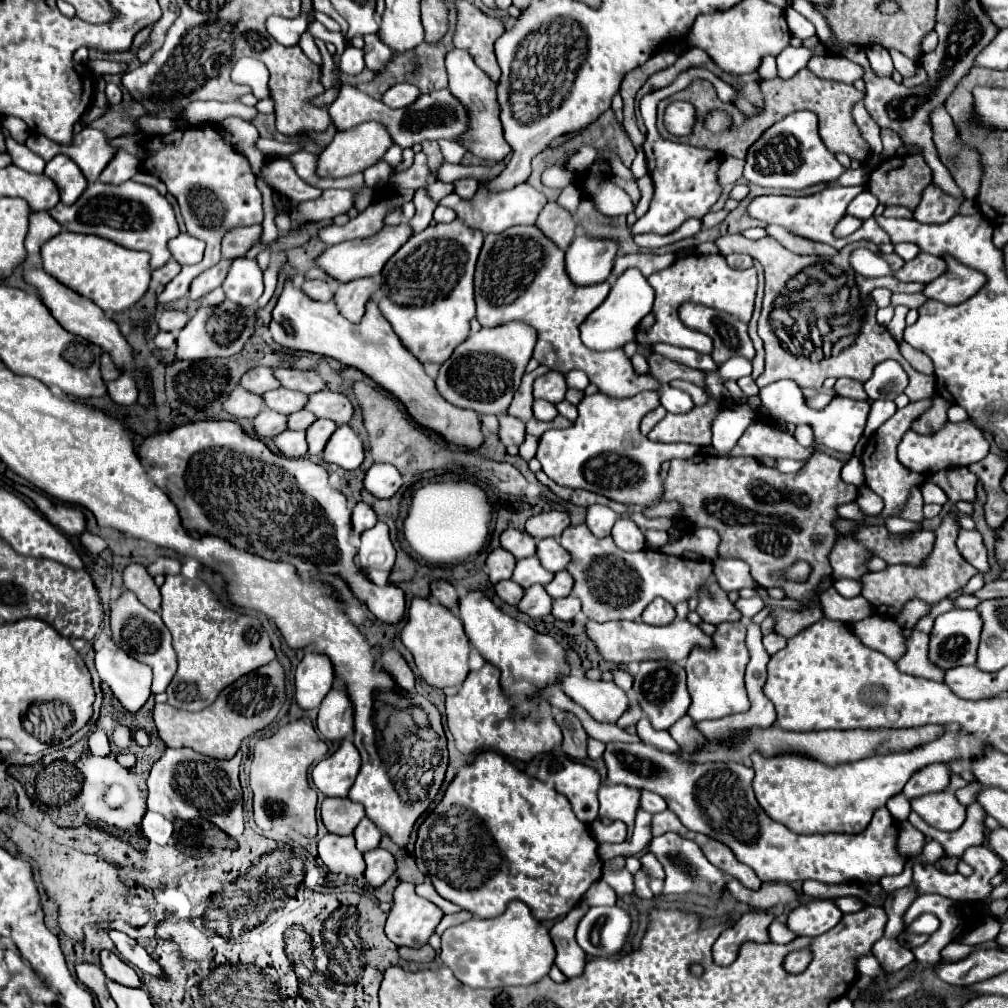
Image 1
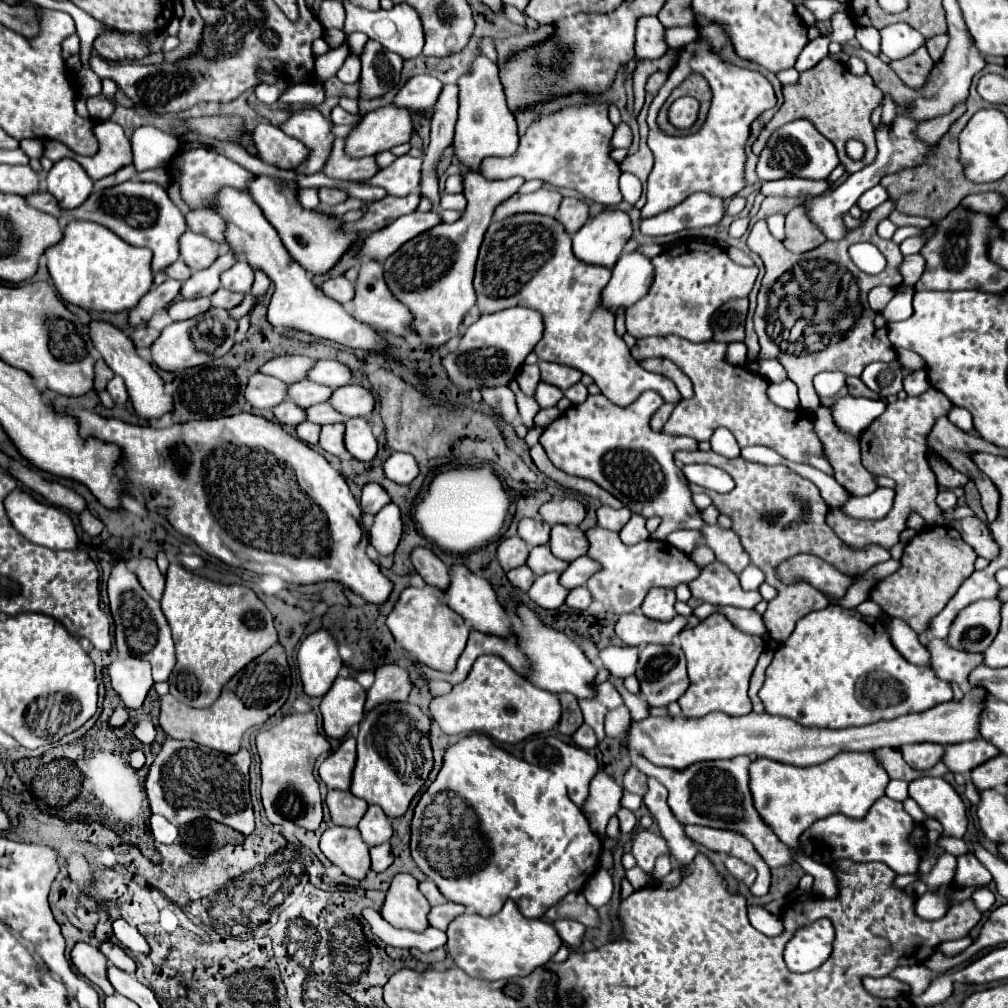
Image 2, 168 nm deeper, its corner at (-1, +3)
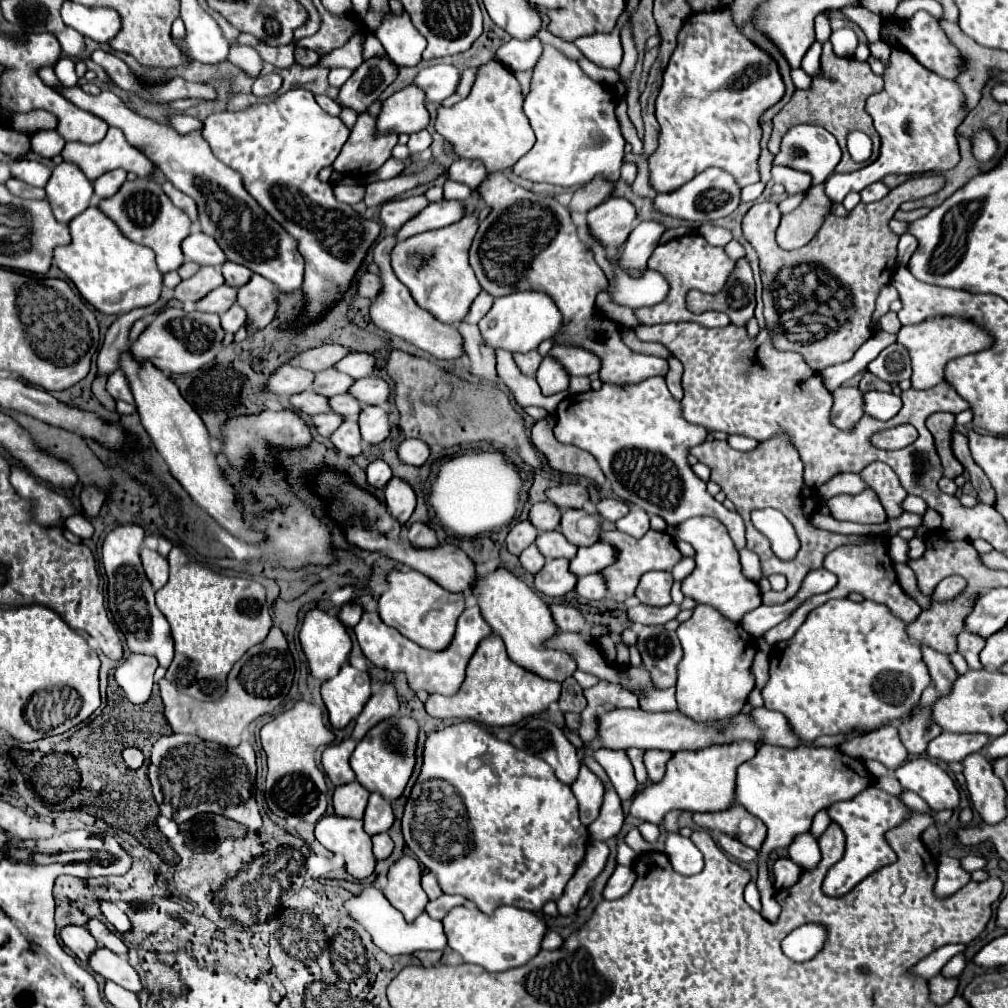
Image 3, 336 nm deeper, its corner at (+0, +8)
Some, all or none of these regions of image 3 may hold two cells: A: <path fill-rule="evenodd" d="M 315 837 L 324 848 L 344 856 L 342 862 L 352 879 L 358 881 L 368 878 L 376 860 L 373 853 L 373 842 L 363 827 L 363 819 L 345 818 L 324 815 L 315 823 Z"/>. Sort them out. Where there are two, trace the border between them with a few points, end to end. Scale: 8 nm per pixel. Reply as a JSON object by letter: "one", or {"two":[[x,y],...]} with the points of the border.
{"A":"one"}

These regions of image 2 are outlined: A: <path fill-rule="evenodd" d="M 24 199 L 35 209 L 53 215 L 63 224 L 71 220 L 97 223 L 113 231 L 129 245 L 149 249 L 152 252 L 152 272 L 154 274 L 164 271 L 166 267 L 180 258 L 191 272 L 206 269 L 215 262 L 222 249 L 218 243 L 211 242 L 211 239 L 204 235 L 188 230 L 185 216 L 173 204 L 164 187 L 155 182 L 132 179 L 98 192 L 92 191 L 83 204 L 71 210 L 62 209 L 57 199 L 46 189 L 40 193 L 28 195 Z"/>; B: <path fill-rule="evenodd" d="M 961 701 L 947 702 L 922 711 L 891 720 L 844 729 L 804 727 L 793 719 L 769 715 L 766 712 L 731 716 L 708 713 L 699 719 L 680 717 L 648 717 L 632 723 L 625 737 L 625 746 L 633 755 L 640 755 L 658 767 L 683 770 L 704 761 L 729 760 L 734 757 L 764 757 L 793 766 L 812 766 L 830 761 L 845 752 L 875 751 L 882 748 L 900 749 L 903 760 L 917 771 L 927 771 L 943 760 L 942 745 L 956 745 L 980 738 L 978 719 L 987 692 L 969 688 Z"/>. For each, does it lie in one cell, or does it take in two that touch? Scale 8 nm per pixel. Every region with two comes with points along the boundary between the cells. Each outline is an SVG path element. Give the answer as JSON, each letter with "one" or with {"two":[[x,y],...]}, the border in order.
{"A":{"two":[[187,230],[177,241],[180,257]]},"B":{"two":[[941,745],[936,742],[916,742],[912,745],[904,745],[900,750]]}}

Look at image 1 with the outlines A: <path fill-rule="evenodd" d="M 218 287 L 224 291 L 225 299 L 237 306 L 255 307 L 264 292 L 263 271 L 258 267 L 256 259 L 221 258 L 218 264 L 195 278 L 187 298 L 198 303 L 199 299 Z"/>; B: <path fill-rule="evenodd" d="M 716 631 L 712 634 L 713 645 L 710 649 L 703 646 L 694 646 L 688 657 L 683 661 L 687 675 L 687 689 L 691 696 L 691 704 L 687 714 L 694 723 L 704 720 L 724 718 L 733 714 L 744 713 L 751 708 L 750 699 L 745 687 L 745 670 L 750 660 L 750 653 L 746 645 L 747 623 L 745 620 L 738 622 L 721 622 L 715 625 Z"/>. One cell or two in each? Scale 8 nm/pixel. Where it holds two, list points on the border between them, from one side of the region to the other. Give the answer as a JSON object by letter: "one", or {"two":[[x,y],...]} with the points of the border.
{"A":{"two":[[233,259],[227,273],[221,286]]},"B":"one"}

